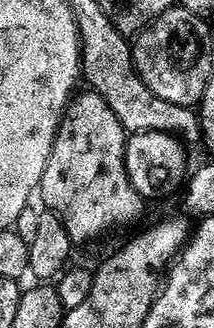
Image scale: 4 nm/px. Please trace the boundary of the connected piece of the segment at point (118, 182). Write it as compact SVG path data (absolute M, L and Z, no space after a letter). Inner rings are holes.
M94 91L80 92L72 100L67 116L59 127L59 134L51 152L49 163L45 167L43 182L38 192L43 193L43 201L50 212L55 213L67 225L72 242L95 241L106 229L115 229L118 225L127 225L143 213L145 198L135 190L127 174L127 142L129 134L121 127L121 119L109 111L109 103L101 99Z

